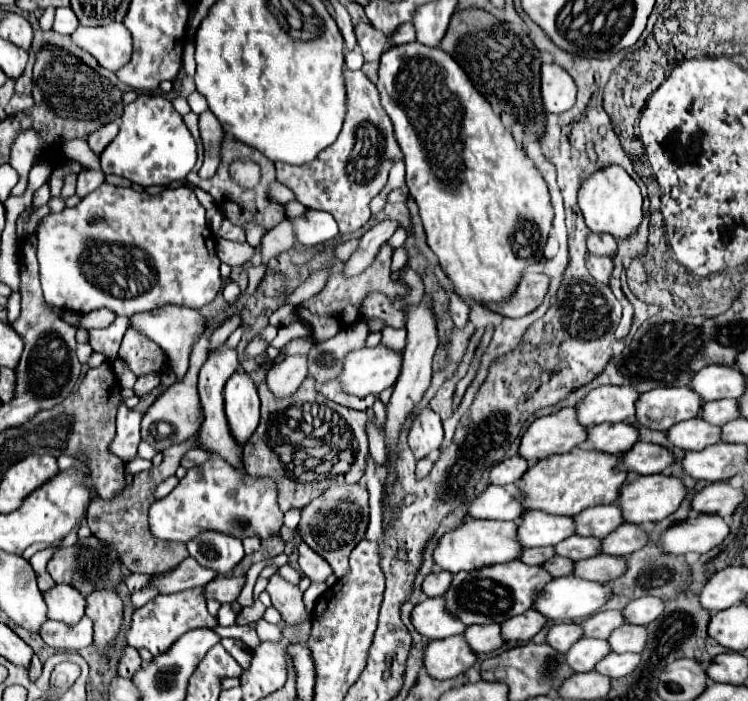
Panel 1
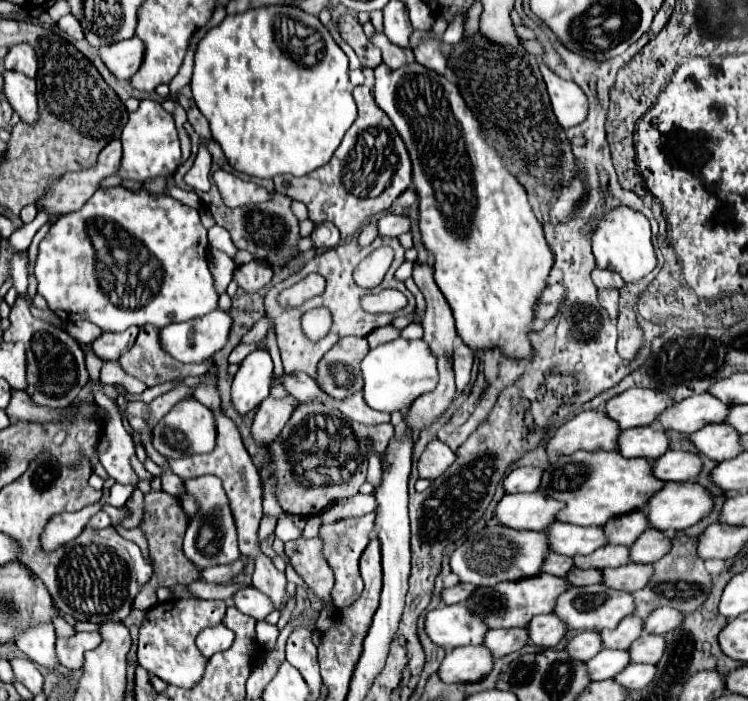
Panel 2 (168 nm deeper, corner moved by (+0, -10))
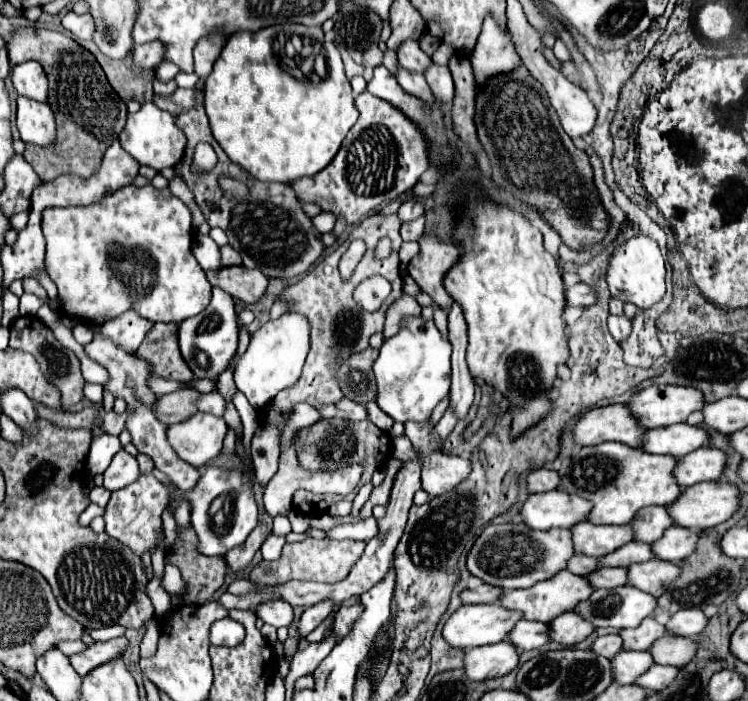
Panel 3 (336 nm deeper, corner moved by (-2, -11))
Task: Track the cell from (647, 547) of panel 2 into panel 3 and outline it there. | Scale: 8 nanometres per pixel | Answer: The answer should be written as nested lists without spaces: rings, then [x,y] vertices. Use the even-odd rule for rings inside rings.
[[[669,527],[663,533],[663,539],[657,539],[651,543],[651,551],[657,559],[669,561],[669,563],[679,563],[687,555],[695,551],[699,531],[697,529],[685,529],[685,527]]]

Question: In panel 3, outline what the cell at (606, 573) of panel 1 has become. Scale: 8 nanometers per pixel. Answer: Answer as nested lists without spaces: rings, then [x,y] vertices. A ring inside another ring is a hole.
[[[649,559],[647,563],[635,563],[627,567],[629,579],[627,583],[659,597],[665,587],[679,575],[679,567],[661,559]]]

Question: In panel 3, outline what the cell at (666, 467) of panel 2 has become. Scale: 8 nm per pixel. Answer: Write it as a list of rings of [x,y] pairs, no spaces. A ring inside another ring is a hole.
[[[701,447],[677,459],[673,477],[681,487],[689,487],[701,481],[717,481],[725,469],[725,463],[727,455],[723,451]]]

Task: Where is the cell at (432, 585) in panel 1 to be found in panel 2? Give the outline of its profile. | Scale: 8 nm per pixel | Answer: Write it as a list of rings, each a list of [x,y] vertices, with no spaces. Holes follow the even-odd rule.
[[[457,584],[453,588],[443,590],[443,602],[445,604],[459,604],[459,602],[465,602],[473,592],[475,592],[473,584]]]

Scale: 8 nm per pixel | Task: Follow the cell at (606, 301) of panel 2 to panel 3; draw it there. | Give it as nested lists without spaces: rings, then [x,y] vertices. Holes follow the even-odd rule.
[[[611,315],[609,319],[607,319],[607,323],[609,323],[609,331],[611,331],[611,335],[615,337],[615,341],[623,341],[623,339],[627,339],[627,335],[629,335],[629,331],[631,331],[631,321],[629,321],[629,317],[625,317],[625,315]]]

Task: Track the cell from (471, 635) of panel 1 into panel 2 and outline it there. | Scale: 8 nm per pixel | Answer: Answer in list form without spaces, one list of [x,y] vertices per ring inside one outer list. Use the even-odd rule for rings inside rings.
[[[499,628],[499,630],[489,630],[485,636],[485,646],[491,650],[495,658],[503,658],[511,652],[521,650],[529,642],[529,632],[527,628]]]

